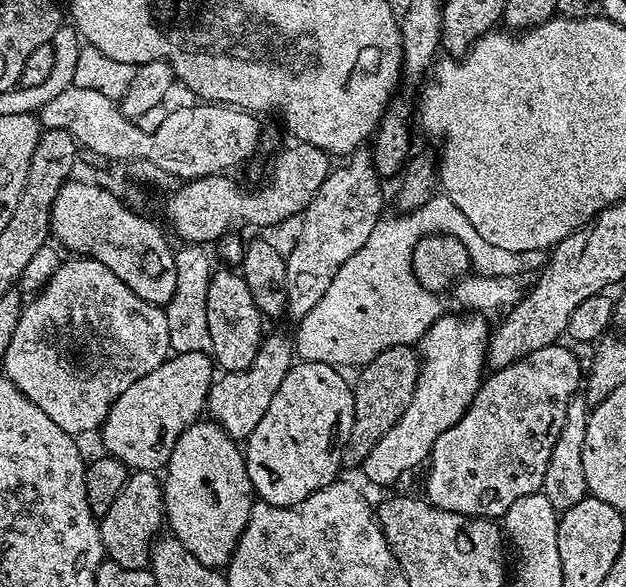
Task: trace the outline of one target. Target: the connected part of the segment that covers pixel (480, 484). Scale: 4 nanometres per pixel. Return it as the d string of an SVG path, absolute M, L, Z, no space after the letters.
M564 344L555 346L547 346L546 348L538 348L538 352L530 352L530 356L526 356L522 360L518 360L514 364L510 364L501 370L492 370L481 382L478 392L474 396L474 400L468 405L468 411L458 420L458 424L454 424L450 428L446 428L446 432L442 432L442 436L438 436L438 440L434 440L434 448L430 455L430 461L427 463L428 470L428 494L427 501L432 505L445 510L446 512L458 512L465 514L471 518L486 517L493 520L503 519L514 500L518 500L520 496L527 496L531 493L539 491L544 484L546 476L546 464L550 464L550 452L554 452L554 444L558 444L558 432L562 432L562 424L566 424L566 408L573 398L577 397L578 389L582 386L582 366L580 370L580 362L576 359L576 354L572 350L567 350Z

